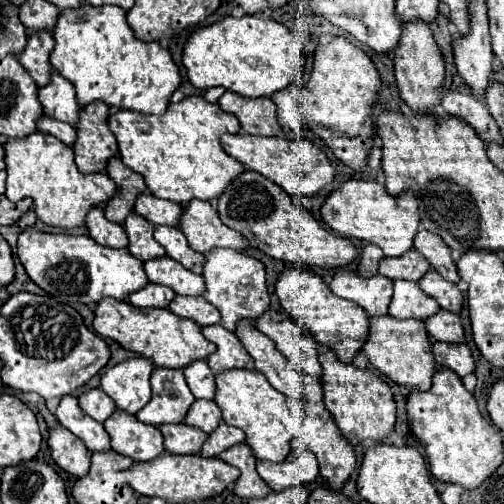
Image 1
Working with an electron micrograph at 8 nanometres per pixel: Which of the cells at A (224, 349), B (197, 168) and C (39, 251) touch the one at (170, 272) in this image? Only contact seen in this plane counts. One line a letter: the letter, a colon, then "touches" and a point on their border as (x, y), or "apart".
A: apart
B: apart
C: touches (146, 273)

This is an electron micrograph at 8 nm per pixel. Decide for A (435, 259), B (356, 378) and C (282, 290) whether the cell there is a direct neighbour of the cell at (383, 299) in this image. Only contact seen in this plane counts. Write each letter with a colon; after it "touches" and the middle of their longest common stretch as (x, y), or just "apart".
A: apart
B: apart
C: touches (349, 300)

